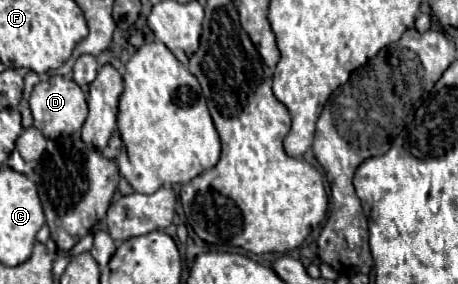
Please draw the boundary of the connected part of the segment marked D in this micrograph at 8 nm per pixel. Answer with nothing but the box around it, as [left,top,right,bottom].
[31,76,87,138]

